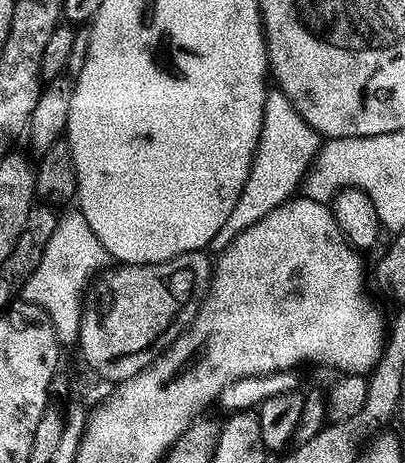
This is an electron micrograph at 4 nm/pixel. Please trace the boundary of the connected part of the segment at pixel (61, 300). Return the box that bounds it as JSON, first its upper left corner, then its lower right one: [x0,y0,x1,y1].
[21,207,108,347]

